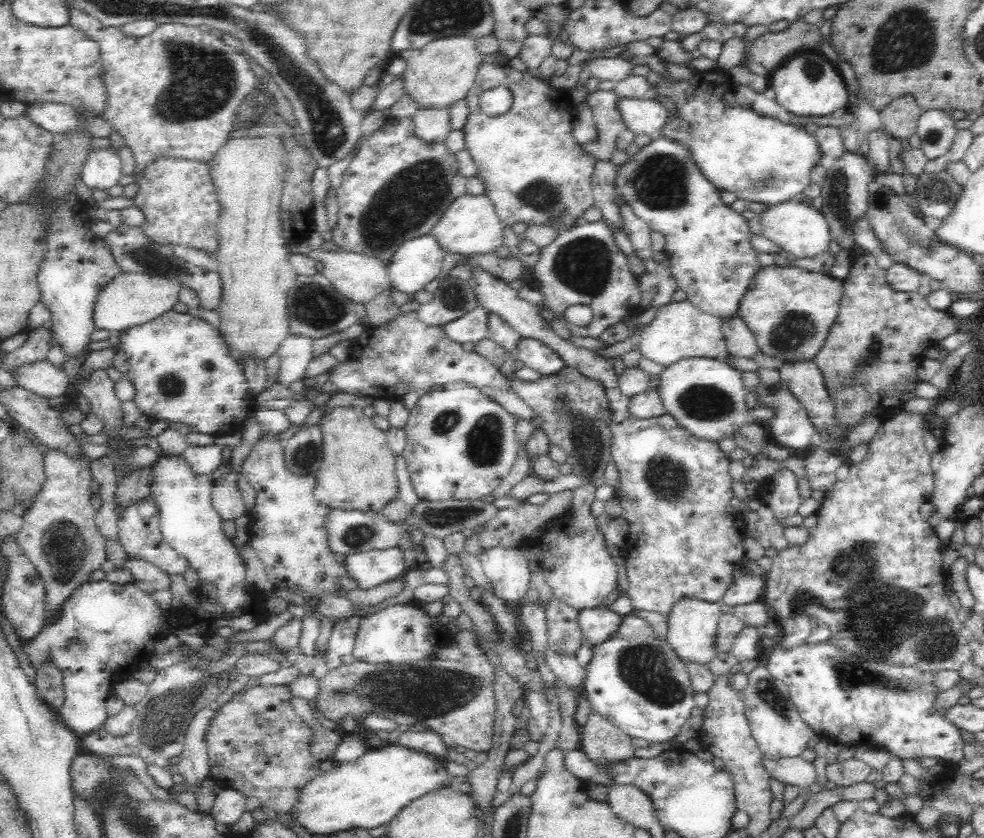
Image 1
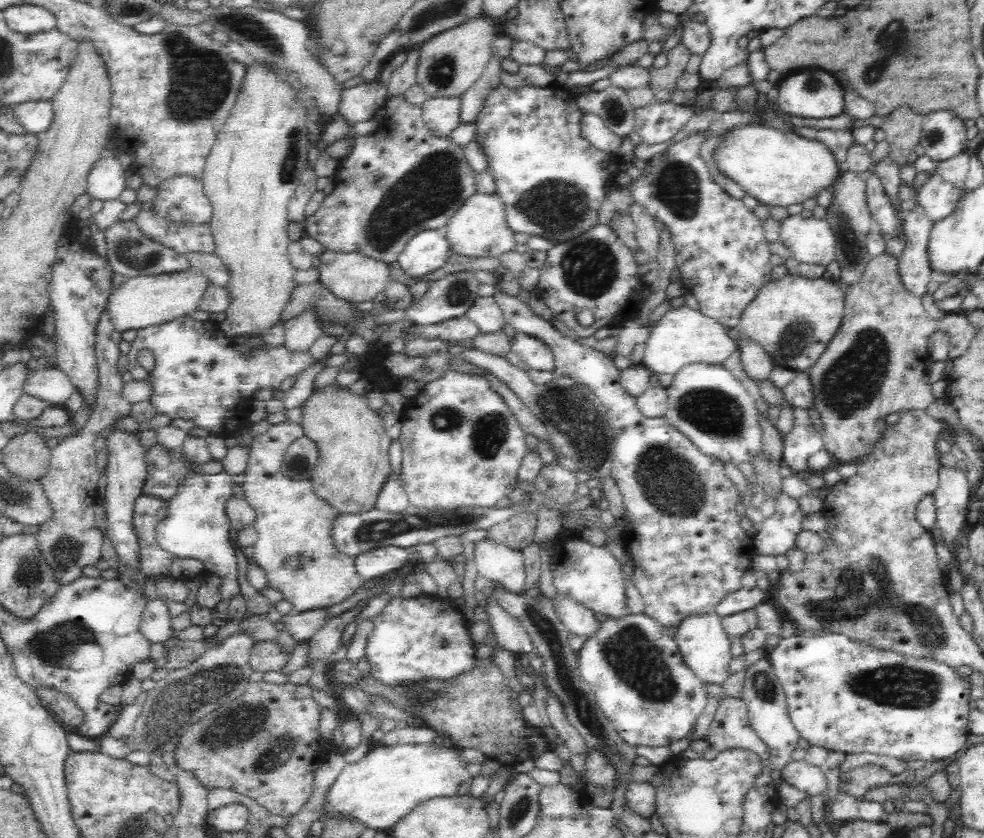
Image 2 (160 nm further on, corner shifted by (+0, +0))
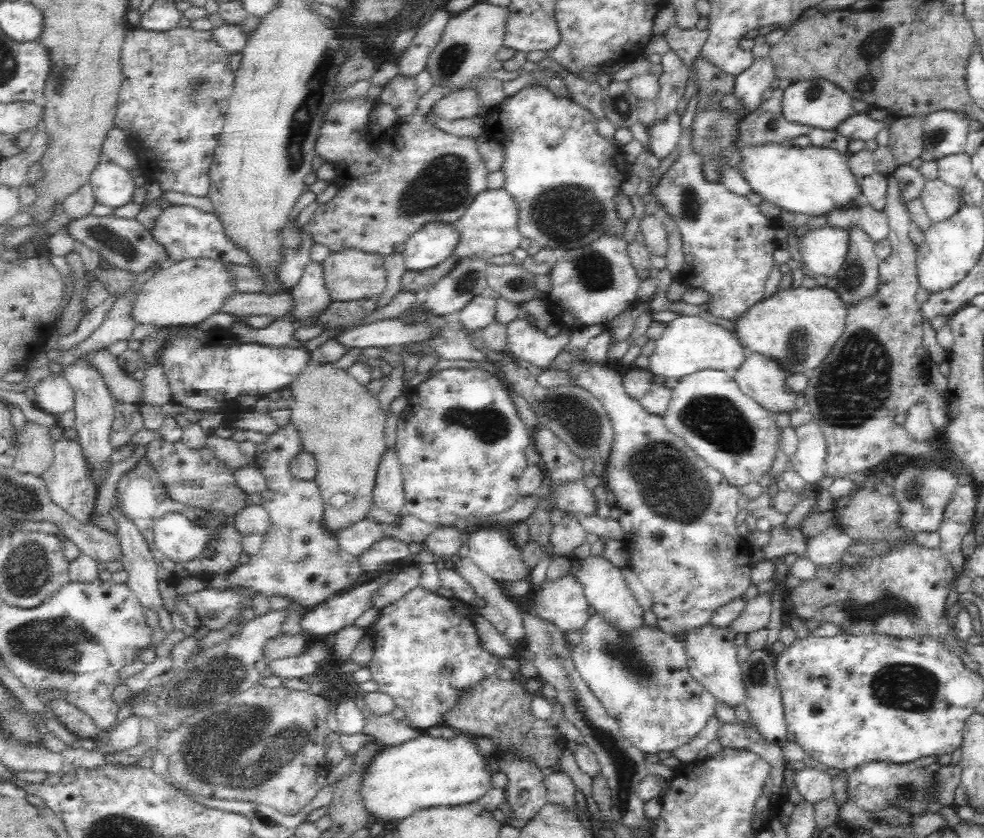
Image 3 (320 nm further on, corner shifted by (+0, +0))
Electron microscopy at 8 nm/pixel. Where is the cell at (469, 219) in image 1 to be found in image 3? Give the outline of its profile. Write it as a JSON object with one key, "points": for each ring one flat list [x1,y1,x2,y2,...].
{"points":[[504,188,486,189,476,195,468,210,456,222,452,223,460,233,459,243,453,256,475,255,484,261,494,256,509,254,524,242,518,228,518,205]]}

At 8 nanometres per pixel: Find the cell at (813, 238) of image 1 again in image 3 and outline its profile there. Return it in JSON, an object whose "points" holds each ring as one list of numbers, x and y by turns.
{"points":[[826,227,810,230,799,240,797,247,802,257,801,264,812,274,832,278,844,266,850,246,848,229]]}

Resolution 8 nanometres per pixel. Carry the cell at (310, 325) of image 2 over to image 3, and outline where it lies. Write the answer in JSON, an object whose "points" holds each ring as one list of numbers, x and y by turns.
{"points":[[308,263,303,274,291,289,293,296,293,315,299,320,316,318,324,308,328,308,331,298,325,285,325,274,320,263]]}

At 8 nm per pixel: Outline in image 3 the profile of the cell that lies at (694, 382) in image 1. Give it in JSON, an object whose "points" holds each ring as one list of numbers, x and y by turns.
{"points":[[706,369,683,376,672,388,668,408,662,416,666,428,672,434,678,435,688,444,700,460,724,475,731,486,740,489,750,483,759,483,763,476,770,474,779,449,782,428,776,425,770,411,762,408,739,389,730,375,727,371]]}

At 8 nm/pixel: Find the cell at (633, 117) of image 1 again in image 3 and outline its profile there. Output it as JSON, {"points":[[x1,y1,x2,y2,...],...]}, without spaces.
{"points":[[676,114,668,116,664,122,652,123,648,128,649,148,659,160,666,158,676,148,682,134,680,119]]}

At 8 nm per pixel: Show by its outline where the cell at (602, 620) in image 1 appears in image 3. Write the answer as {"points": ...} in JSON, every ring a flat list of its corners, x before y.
{"points":[[568,572,560,578,549,578,548,575,538,591,532,591,532,612,542,619,556,625,563,631,581,630,590,616,590,604,584,595,583,584]]}

